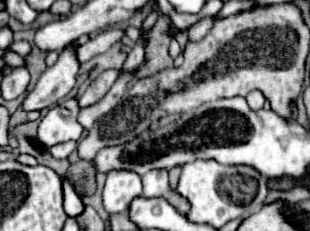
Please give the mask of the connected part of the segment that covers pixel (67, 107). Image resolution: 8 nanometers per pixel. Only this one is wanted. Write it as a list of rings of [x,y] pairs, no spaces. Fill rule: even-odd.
[[[65,100],[63,104],[51,108],[47,116],[39,122],[39,140],[45,146],[61,144],[67,140],[79,140],[83,134],[83,128],[77,124],[79,106],[77,100]]]

